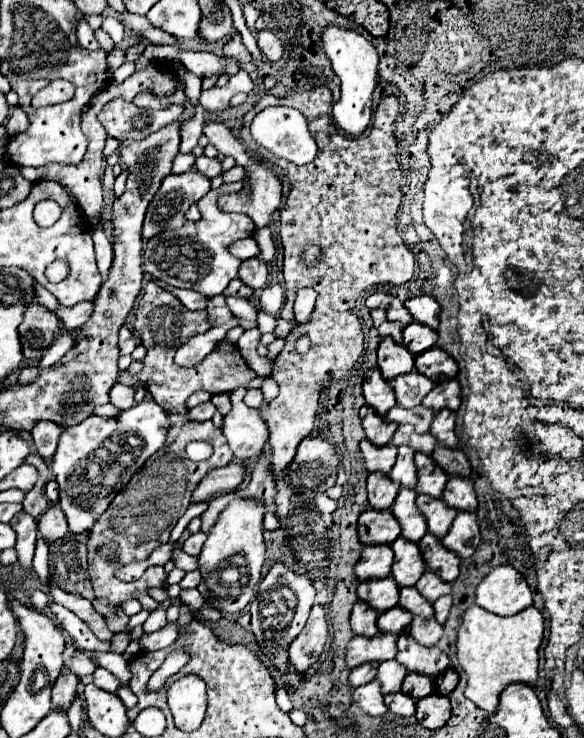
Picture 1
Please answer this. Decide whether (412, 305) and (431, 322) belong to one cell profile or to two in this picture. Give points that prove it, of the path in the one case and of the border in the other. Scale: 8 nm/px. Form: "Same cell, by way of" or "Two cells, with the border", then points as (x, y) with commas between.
Same cell, by way of (423, 313)

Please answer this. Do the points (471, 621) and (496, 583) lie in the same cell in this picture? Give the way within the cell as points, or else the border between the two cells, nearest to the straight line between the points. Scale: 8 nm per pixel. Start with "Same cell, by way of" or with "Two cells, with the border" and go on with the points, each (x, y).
Two cells, with the border (475, 603), (480, 608), (498, 616), (513, 616), (524, 610), (524, 608), (533, 605)

